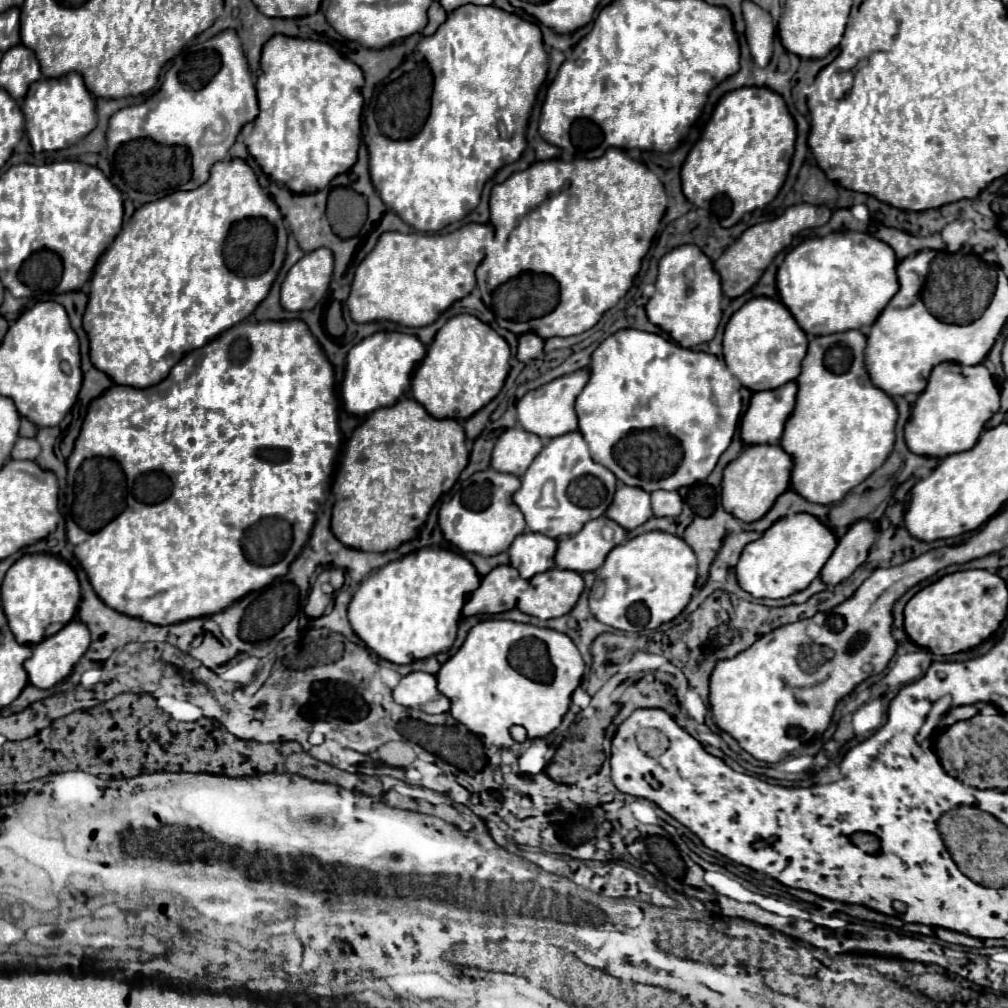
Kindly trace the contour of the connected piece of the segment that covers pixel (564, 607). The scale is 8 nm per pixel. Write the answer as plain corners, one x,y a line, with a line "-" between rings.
555,567
529,581
529,589
519,597
517,609
539,619
553,619
567,615
581,593
583,577
575,571

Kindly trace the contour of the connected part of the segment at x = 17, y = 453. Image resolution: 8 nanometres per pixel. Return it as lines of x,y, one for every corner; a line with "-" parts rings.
19,437
15,449
11,451
11,459
37,459
39,453
41,453
41,445
35,439

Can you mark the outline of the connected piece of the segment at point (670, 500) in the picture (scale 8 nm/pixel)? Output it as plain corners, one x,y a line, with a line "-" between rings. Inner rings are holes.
655,491
651,493
651,507
655,517
675,517
679,515
683,501
677,491

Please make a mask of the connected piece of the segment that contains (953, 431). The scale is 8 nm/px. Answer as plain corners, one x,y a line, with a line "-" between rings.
941,363
933,367
925,391
913,404
905,425
905,441
911,453
943,459
971,449
985,423
1000,409
1000,389
983,363
973,366

